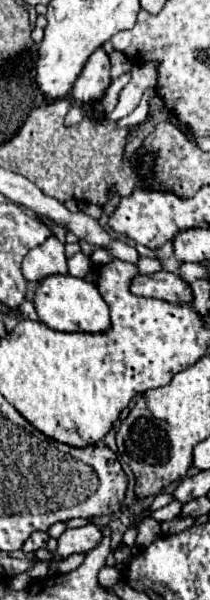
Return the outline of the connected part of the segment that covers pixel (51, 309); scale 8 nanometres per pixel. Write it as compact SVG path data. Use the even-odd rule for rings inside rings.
M71 274L47 276L39 282L35 298L35 312L39 320L59 332L101 332L109 330L109 308L101 298L99 290L85 278L75 278Z

